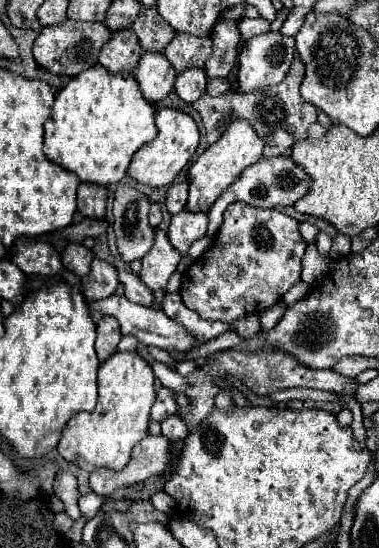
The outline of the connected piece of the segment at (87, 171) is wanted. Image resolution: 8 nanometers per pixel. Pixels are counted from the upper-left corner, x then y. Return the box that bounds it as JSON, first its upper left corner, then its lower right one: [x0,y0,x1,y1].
[45,64,157,186]

